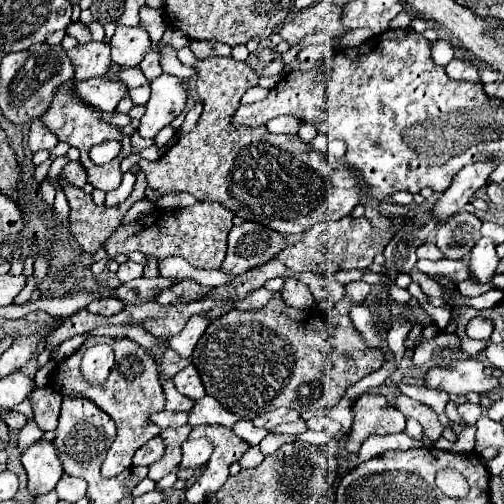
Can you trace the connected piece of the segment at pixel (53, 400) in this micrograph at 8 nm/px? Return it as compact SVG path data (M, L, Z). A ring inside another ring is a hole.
M50 386L36 388L30 394L30 404L32 404L32 412L34 412L34 420L38 428L44 432L54 430L58 424L58 414L60 414L60 404L62 404L60 394L52 392Z

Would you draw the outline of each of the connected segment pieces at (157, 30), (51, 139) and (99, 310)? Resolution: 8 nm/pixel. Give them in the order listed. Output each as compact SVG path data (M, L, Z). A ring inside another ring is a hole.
M148 6L148 9L139 10L139 16L140 27L149 33L152 44L159 44L168 26L168 19L164 10L153 9Z
M40 118L32 120L30 134L28 134L28 148L30 148L30 152L52 150L56 144L58 144L58 138L44 126L44 122Z
M98 298L98 300L92 300L92 304L88 304L88 312L92 314L100 314L100 316L114 316L118 314L126 304L118 298Z

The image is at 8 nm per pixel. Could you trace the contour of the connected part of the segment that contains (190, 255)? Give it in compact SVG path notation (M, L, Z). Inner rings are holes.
M196 202L190 208L156 208L150 214L120 224L104 244L108 256L114 260L118 254L142 252L154 256L158 262L168 256L180 256L200 270L218 270L226 256L226 236L232 228L232 212L214 202Z

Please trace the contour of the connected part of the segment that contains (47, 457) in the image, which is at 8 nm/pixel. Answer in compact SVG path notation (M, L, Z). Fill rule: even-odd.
M44 440L34 442L22 452L22 464L28 474L28 492L32 496L42 496L54 490L64 474L56 448L52 448L52 442Z

